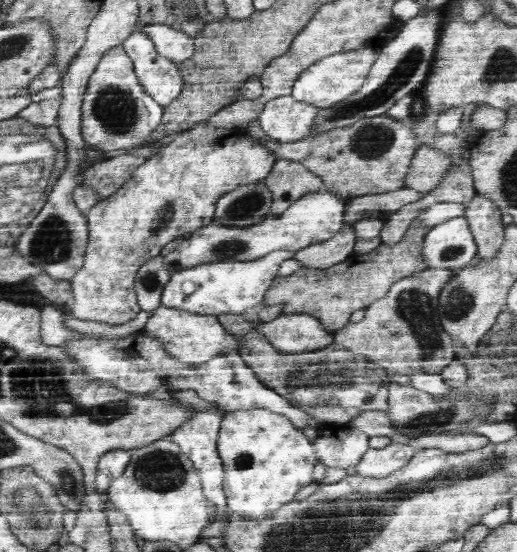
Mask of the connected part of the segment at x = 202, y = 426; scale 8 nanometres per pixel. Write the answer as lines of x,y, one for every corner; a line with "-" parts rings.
195,411
190,413
188,421
183,422
182,427
174,430
169,439
179,446
179,449
190,459
201,480
203,494
210,502
217,506
218,510
227,510
227,498
225,497
224,467
218,454
218,437
222,424
222,415
218,412

